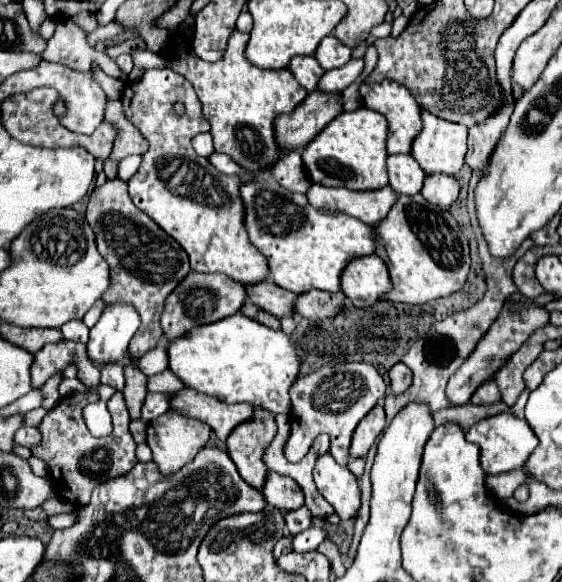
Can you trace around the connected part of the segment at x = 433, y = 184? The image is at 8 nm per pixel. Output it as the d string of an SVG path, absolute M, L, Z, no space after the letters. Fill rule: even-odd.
M431 173L423 181L421 195L431 201L433 205L439 205L441 209L447 209L459 195L459 183L455 177L447 177L441 173Z

